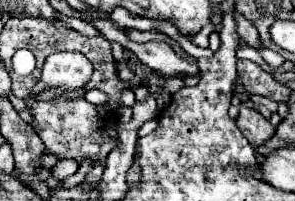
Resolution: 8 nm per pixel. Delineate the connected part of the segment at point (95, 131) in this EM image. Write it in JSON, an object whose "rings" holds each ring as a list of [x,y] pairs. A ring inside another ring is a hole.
{"rings":[[[32,91],[30,97],[24,99],[24,103],[30,109],[30,115],[34,121],[30,127],[44,143],[46,153],[56,155],[58,159],[74,159],[78,165],[86,159],[90,159],[94,165],[104,163],[108,153],[116,147],[120,147],[118,137],[118,113],[112,111],[108,105],[92,105],[84,97],[80,99],[66,99],[56,97],[52,101],[38,101],[36,91]]]}

